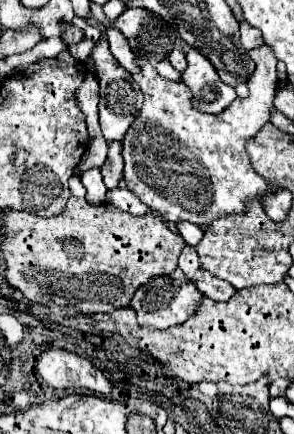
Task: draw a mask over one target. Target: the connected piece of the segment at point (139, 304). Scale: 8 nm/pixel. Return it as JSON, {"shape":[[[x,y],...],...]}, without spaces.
{"shape":[[[176,268],[172,274],[156,276],[150,282],[146,282],[144,286],[140,286],[136,290],[130,306],[136,310],[140,326],[170,328],[174,324],[180,324],[180,322],[188,320],[196,312],[196,306],[200,306],[202,298],[204,296],[196,290],[196,284],[192,280],[188,280],[180,268]]]}

